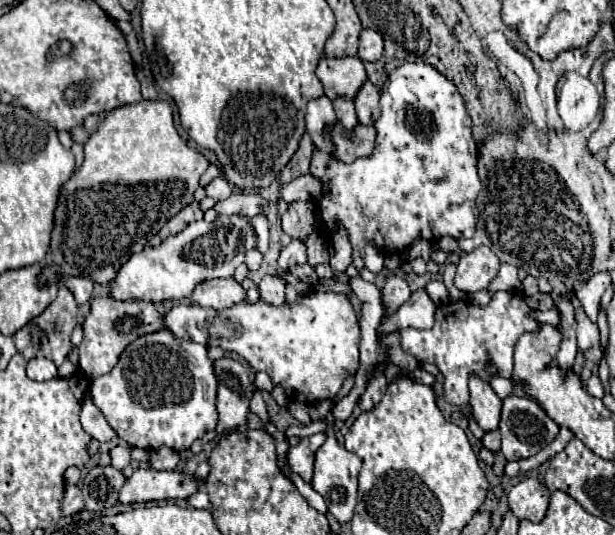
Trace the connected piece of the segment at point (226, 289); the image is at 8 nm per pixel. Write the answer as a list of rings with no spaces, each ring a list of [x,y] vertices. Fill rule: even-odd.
[[[234,278],[206,280],[206,282],[198,284],[192,292],[194,304],[206,306],[206,308],[216,308],[216,310],[230,308],[244,300],[246,300],[246,292]]]

